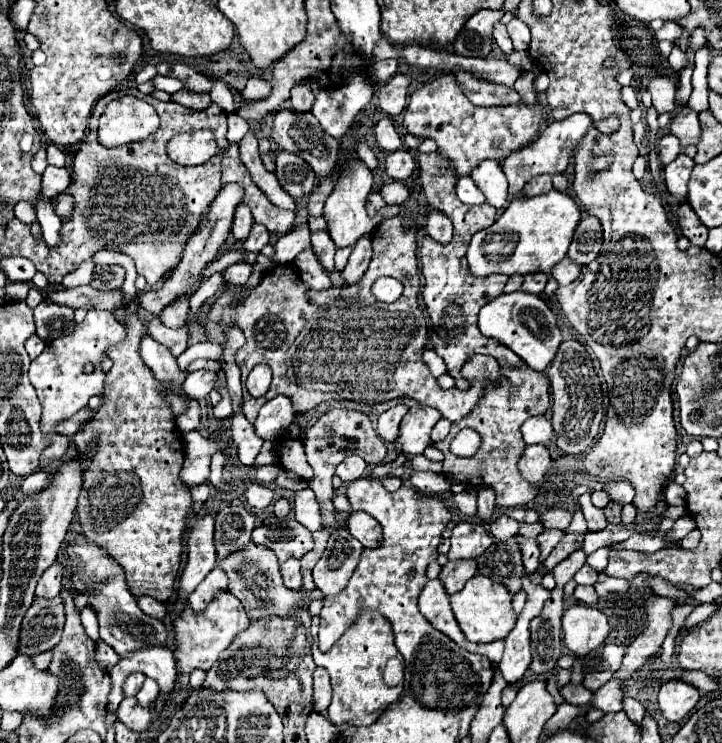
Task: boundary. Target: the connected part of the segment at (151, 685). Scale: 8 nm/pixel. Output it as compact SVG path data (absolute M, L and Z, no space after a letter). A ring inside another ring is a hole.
M150 678L144 682L144 686L142 686L142 690L138 692L138 704L140 706L150 706L154 700L156 700L156 694L158 694L158 690L156 690L156 682L152 682Z

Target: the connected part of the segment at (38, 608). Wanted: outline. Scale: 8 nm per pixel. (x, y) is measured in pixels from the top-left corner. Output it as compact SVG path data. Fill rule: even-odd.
M60 596L56 598L36 598L28 608L20 628L18 652L26 656L36 656L40 652L52 650L60 642L64 626L64 606Z

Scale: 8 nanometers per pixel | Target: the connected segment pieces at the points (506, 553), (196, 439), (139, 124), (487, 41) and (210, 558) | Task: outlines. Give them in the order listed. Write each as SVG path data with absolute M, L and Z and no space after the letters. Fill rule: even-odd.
M520 534L504 540L494 542L478 560L478 572L502 582L510 594L516 594L522 590L522 578L524 578L524 564L522 564L522 550L518 544Z
M218 430L210 438L202 438L200 434L188 432L184 434L184 468L182 468L182 482L186 486L196 486L200 482L208 482L210 474L210 458L214 452L222 452L228 446L228 430Z
M124 96L110 102L100 116L98 140L104 148L126 146L132 142L142 142L158 130L156 110L134 96Z
M478 10L462 28L458 38L454 40L454 52L460 56L476 56L486 58L492 50L494 38L492 28L496 20L504 16L504 10Z
M206 514L198 518L188 534L188 562L180 578L178 598L182 602L196 590L196 586L206 578L206 574L216 566L216 550L214 550L214 514Z

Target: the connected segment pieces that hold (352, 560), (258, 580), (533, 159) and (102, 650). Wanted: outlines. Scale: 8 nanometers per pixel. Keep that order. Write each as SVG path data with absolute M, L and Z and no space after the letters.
M342 526L334 530L328 538L328 546L312 570L314 584L324 596L336 596L346 586L354 574L364 546Z
M248 544L248 548L240 550L240 554L232 554L232 558L222 560L218 566L226 570L228 580L230 580L228 590L236 598L240 598L250 620L260 620L262 616L272 616L272 614L286 618L286 616L298 614L302 610L308 610L310 602L314 600L314 590L312 592L290 590L284 586L276 554L272 554L272 550L268 550L264 546Z
M572 114L570 118L566 120L560 120L560 122L552 122L542 134L538 140L534 140L530 146L518 150L516 154L508 156L504 162L502 162L502 170L510 182L510 194L516 196L522 192L524 184L530 182L530 178L536 178L540 174L548 174L548 176L554 176L554 174L564 174L568 164L570 164L570 158L574 156L574 150L576 146L580 144L580 140L586 136L586 132L592 128L592 118L588 114Z
M100 640L96 642L96 662L102 670L110 672L118 664L118 660L120 660L120 656L106 642L100 642Z

